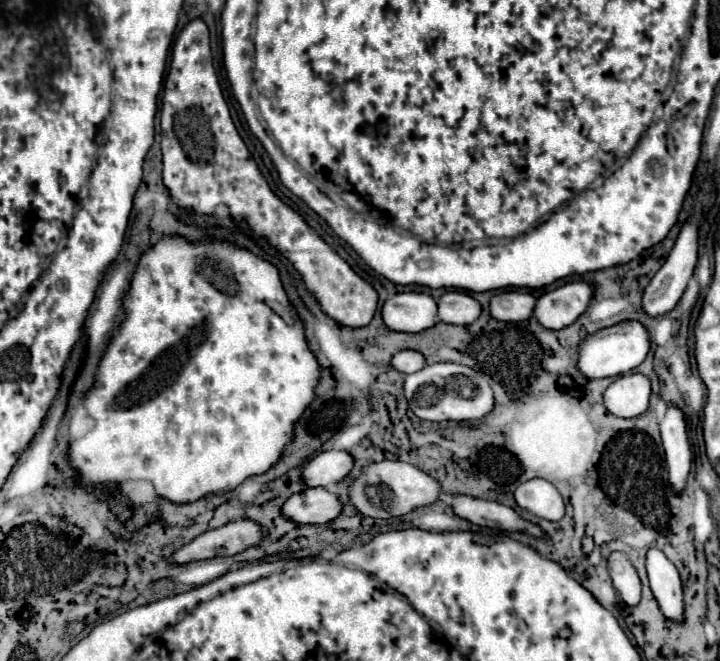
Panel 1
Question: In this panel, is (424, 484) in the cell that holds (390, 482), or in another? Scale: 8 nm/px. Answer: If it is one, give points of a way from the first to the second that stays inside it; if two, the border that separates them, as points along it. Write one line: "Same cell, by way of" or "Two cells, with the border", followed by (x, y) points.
Same cell, by way of (407, 483)

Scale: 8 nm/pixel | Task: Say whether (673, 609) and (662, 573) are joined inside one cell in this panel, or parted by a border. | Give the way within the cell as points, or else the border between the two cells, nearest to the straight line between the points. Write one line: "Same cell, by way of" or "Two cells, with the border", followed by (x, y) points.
Same cell, by way of (666, 591)

